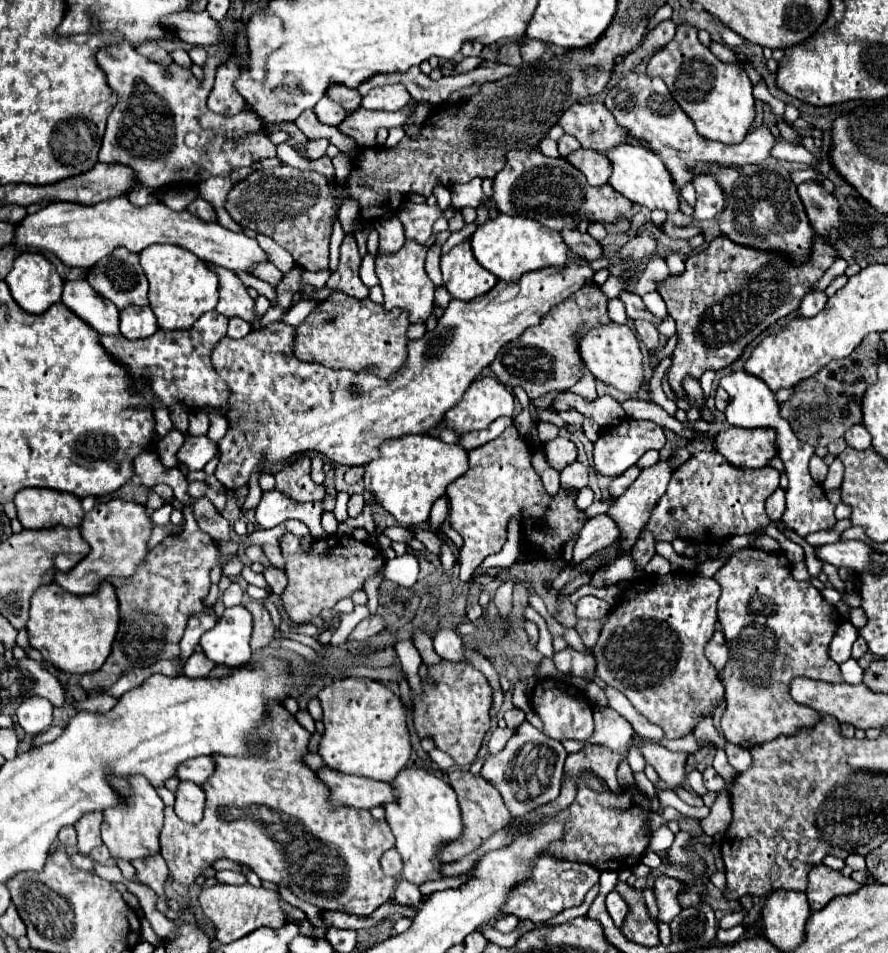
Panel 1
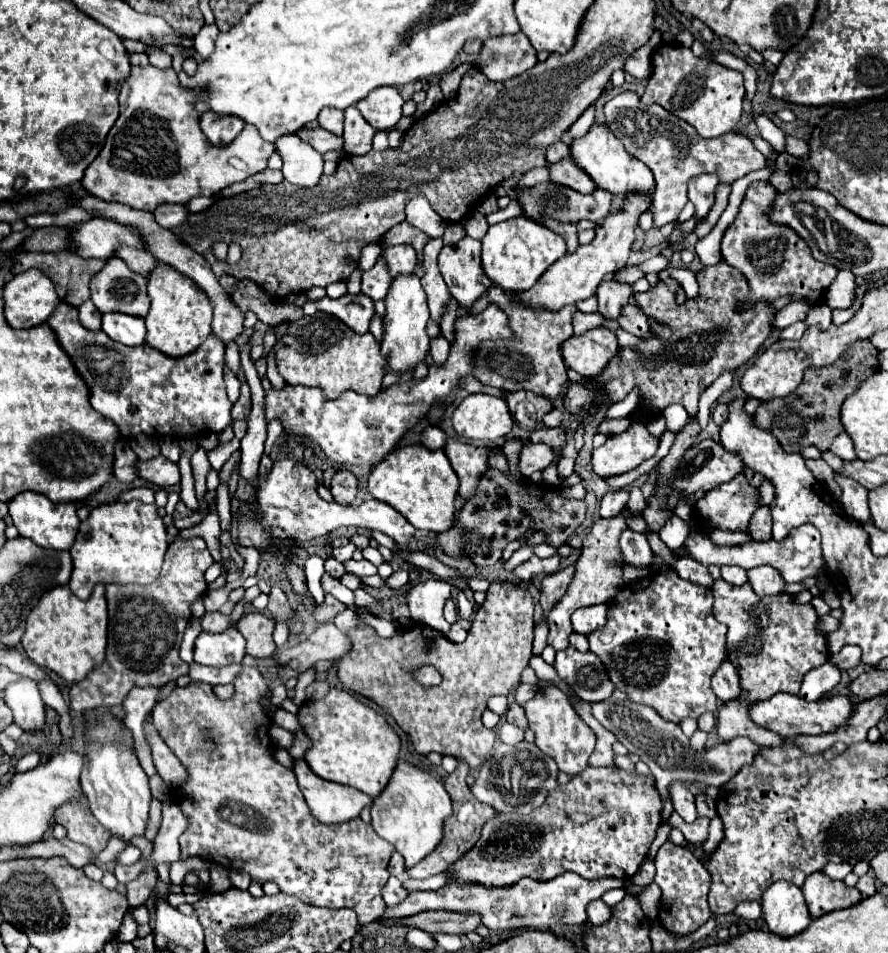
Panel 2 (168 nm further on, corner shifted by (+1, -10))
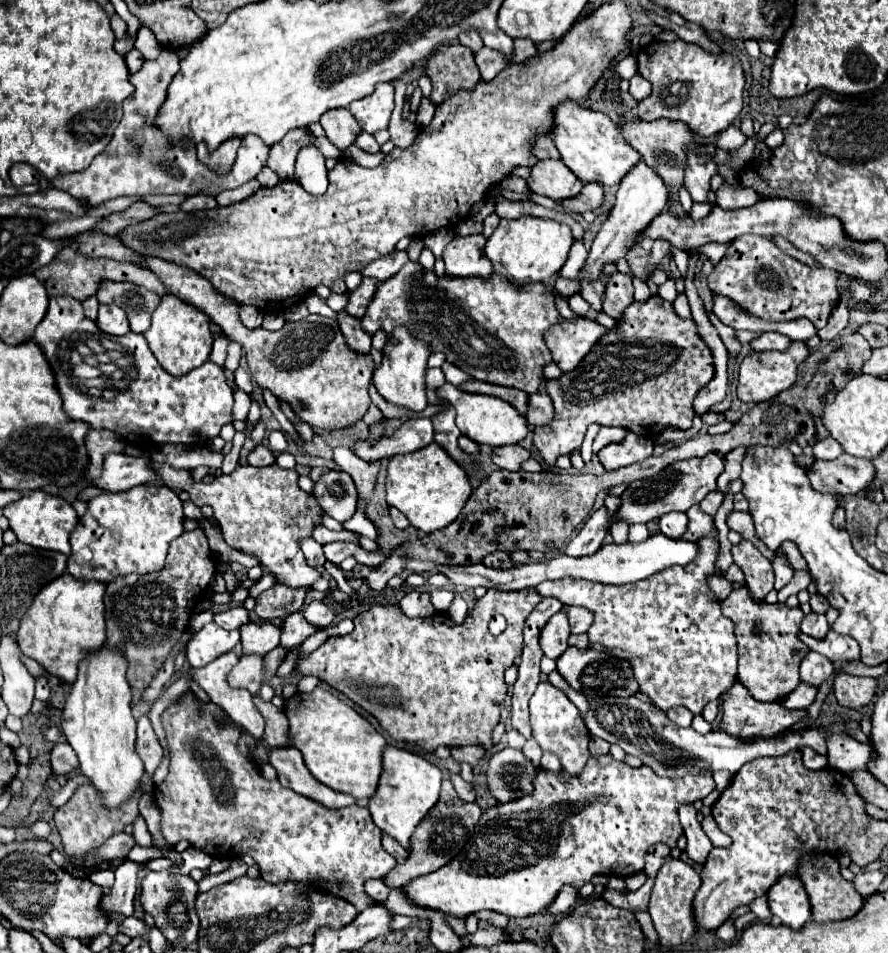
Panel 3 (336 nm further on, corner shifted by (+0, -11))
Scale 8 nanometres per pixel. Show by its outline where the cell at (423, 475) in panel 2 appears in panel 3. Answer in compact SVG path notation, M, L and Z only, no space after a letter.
M436 442L416 452L390 458L386 476L386 500L390 506L398 508L420 532L432 534L446 524L452 524L470 494L472 484L466 472L462 472L462 466L456 460L450 460L446 450Z

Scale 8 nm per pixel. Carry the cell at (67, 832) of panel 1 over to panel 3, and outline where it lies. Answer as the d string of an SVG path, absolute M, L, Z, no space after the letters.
M38 820L38 822L30 824L30 832L34 834L34 838L48 838L48 834L52 832L52 828L48 826L48 822Z

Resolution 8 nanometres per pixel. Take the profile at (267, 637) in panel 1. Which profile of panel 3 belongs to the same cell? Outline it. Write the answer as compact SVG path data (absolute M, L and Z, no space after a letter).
M266 620L248 622L240 628L240 644L244 654L266 656L270 650L278 646L278 640L280 640L280 628Z

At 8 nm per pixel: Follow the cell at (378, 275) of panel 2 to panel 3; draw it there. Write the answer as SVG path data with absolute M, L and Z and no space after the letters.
M364 278L364 280L360 282L360 286L348 294L348 304L346 304L346 308L344 308L346 314L358 316L358 320L360 320L360 318L364 316L364 312L366 312L368 302L372 300L372 296L374 296L374 292L376 292L376 286L378 286L378 280L374 280L374 278Z

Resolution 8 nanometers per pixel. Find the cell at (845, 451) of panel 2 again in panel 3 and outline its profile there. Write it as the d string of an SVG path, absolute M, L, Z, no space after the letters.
M828 436L828 438L820 440L818 444L814 444L812 454L816 460L834 460L842 454L842 446L838 446L838 442L832 436Z

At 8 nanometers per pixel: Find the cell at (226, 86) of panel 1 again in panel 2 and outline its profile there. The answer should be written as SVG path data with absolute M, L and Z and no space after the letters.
M207 111L201 115L201 129L213 145L227 145L243 129L243 123L241 119L233 119L233 115L221 115L221 119L217 119L217 115L209 115Z

